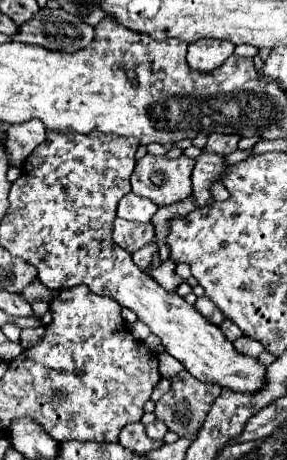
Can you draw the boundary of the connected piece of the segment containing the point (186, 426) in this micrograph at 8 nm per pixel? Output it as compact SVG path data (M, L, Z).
M181 371L177 375L183 375L181 379L173 379L171 383L171 391L165 393L157 403L155 403L155 417L159 421L163 421L167 425L169 431L177 433L179 437L185 437L189 441L195 441L197 439L197 433L213 405L213 401L221 395L221 389L217 385L211 385L211 383L201 383L201 381L195 381L193 377L189 377L187 371Z

